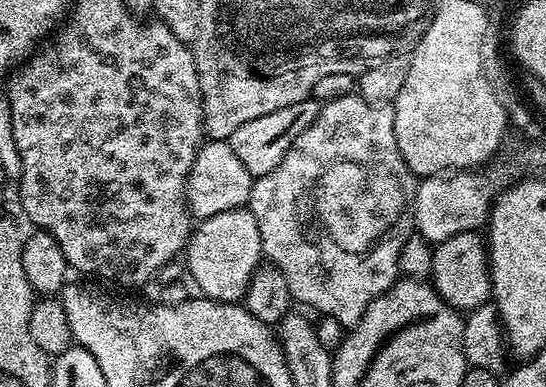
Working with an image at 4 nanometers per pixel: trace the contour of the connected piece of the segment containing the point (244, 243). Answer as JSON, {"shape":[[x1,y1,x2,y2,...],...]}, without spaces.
{"shape":[[247,206,226,209,226,213,214,213,214,217,199,220,193,226,188,240,186,256,188,255,188,271,192,274,191,282,205,299,213,299,219,303,240,303,246,289,254,277,254,273,262,265,262,237,258,233,258,221,254,221,254,213]]}

